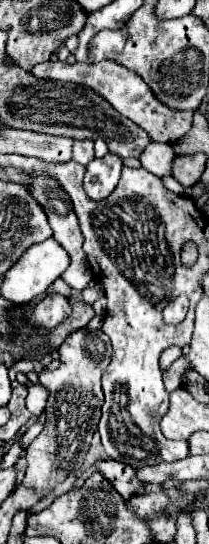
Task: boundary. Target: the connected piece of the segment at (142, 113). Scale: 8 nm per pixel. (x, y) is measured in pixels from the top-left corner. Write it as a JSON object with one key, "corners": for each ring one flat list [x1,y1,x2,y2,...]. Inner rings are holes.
{"corners":[[46,61,40,63,31,70,38,79,54,79,54,81,72,81,84,87,90,87,94,93,98,93,102,99,106,99,122,117,134,121,140,129,144,129,154,143,176,143,182,139,190,127,192,127,192,111,174,111,166,105,160,105,158,99,154,99,150,87,142,81,142,77,114,61,102,61,96,65,88,63,74,63,66,65,62,61]]}

